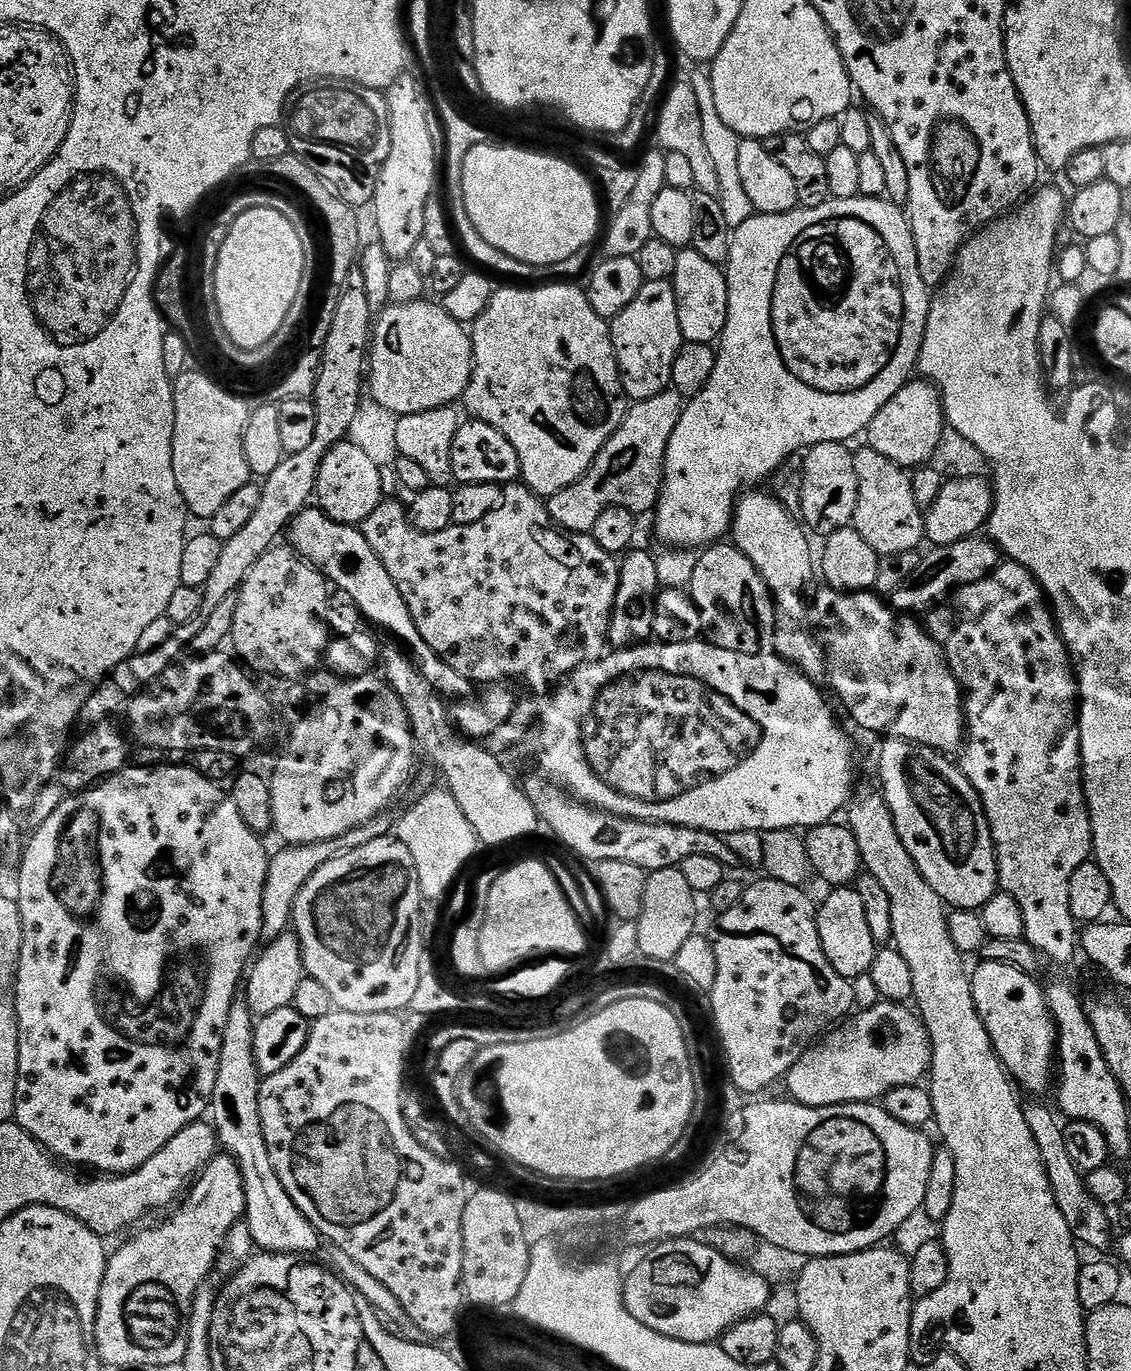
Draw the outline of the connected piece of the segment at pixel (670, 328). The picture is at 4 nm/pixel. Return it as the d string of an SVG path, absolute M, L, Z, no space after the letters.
M671 279L645 281L642 290L638 290L638 298L610 322L610 330L625 396L634 402L644 401L667 391L672 382L674 360L684 343Z

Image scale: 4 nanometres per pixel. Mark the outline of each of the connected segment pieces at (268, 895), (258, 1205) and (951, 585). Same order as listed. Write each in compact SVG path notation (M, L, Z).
M381 814L370 818L362 826L342 834L338 838L330 838L326 842L314 842L313 844L290 844L281 847L281 852L271 857L268 861L268 874L266 890L262 896L262 934L261 941L267 942L278 938L282 933L289 931L292 922L294 902L298 902L298 894L302 894L302 886L314 878L314 874L326 862L330 862L335 856L341 856L344 852L358 850L358 846L366 846L366 842L374 842L374 838L382 838L389 835L394 828L394 820L391 815Z
M238 998L230 1006L230 1018L226 1018L226 1030L222 1038L222 1054L218 1058L218 1078L214 1082L214 1094L210 1105L210 1123L216 1130L219 1147L234 1157L242 1170L242 1182L246 1190L244 1215L252 1243L265 1252L316 1252L322 1245L322 1237L315 1226L294 1206L294 1198L286 1194L270 1162L270 1150L266 1150L266 1134L262 1130L262 1114L258 1110L261 1074L254 1058L253 1017L247 999Z
M975 535L969 540L928 550L932 552L925 551L921 555L918 570L914 570L914 574L910 574L910 578L906 578L898 590L894 590L890 597L891 607L900 614L927 614L934 605L945 603L961 586L989 576L996 565L1001 563L1002 553L991 539L980 539L979 535Z

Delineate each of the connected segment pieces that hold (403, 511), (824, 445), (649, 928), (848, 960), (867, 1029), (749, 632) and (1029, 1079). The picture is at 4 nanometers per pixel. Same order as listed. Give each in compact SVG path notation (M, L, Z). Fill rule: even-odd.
M517 482L504 488L504 501L500 508L494 510L494 514L486 514L482 522L474 522L474 526L458 526L452 523L441 532L423 532L412 525L412 518L407 507L404 508L396 500L385 498L380 501L378 510L370 514L362 525L362 531L366 542L374 546L374 554L382 558L382 566L386 566L386 574L394 578L394 586L402 593L402 598L414 618L414 626L418 626L418 634L454 670L458 670L460 676L466 677L480 686L498 684L501 682L517 682L525 680L532 692L551 693L557 686L563 684L564 679L574 670L586 666L595 660L601 660L609 651L608 631L610 630L610 618L614 610L614 598L618 594L618 578L620 577L620 565L617 557L611 552L602 550L598 542L590 534L578 532L565 532L552 523L548 513L548 505L536 493L529 490L527 484Z
M822 442L807 449L804 456L802 506L799 515L813 533L821 532L827 538L832 532L849 527L858 502L858 474L854 470L854 452L847 443Z
M679 868L648 873L646 898L642 898L642 914L638 926L639 955L648 960L675 961L678 950L696 931L696 900L698 894L686 882Z
M840 886L832 892L816 909L816 925L818 926L818 938L822 938L822 950L826 958L830 961L830 966L842 974L842 978L854 981L859 975L871 973L874 966L878 946L874 942L874 937L870 935L870 926L866 922L866 909L862 906L862 894L858 894L855 887Z
M881 1002L872 1009L857 1011L804 1052L802 1058L794 1062L786 1077L787 1095L795 1103L811 1108L825 1108L835 1104L867 1104L879 1101L898 1086L920 1084L923 1076L925 1079L929 1075L931 1066L932 1042L928 1039L923 1020L911 1007Z
M717 542L705 547L696 557L697 566L690 591L702 614L704 636L708 643L722 650L734 650L734 654L762 654L772 648L776 629L776 607L772 605L772 593L758 574L754 562L746 558L731 542Z
M989 960L977 963L977 965L977 968L973 967L970 972L974 1006L990 1034L990 1042L1001 1064L1004 1065L1009 1077L1021 1089L1024 1087L1028 1092L1044 1092L1048 1088L1049 1091L1054 1080L1054 1065L1056 1064L1056 1023L1053 1022L1048 1009L1044 988L1036 985L1035 975L1022 970L1014 970L1014 966L1006 966L1002 962Z

